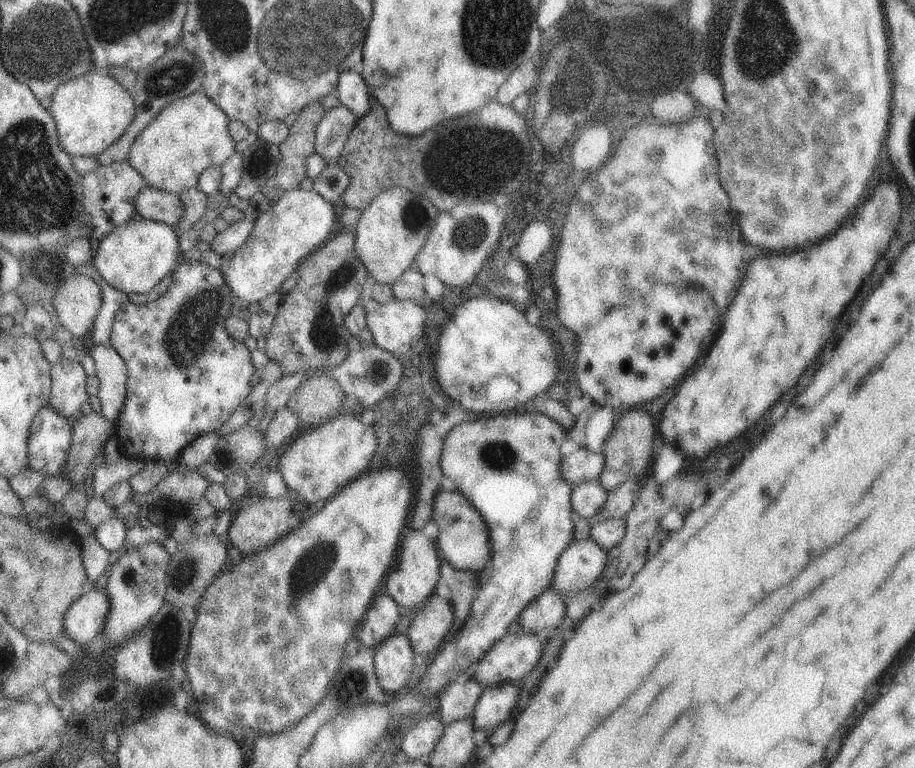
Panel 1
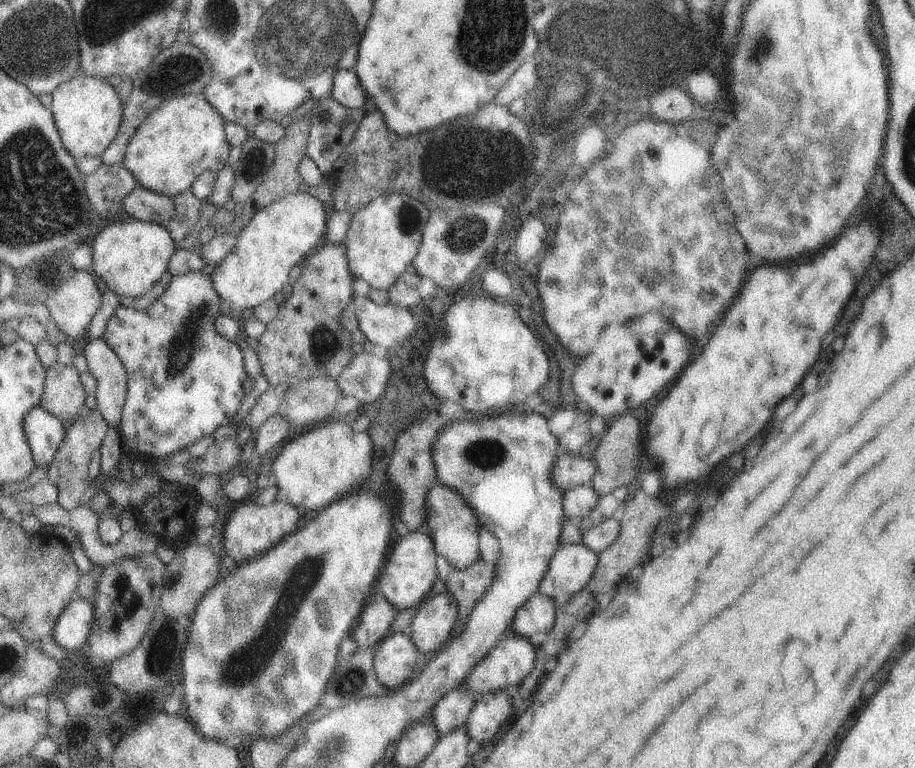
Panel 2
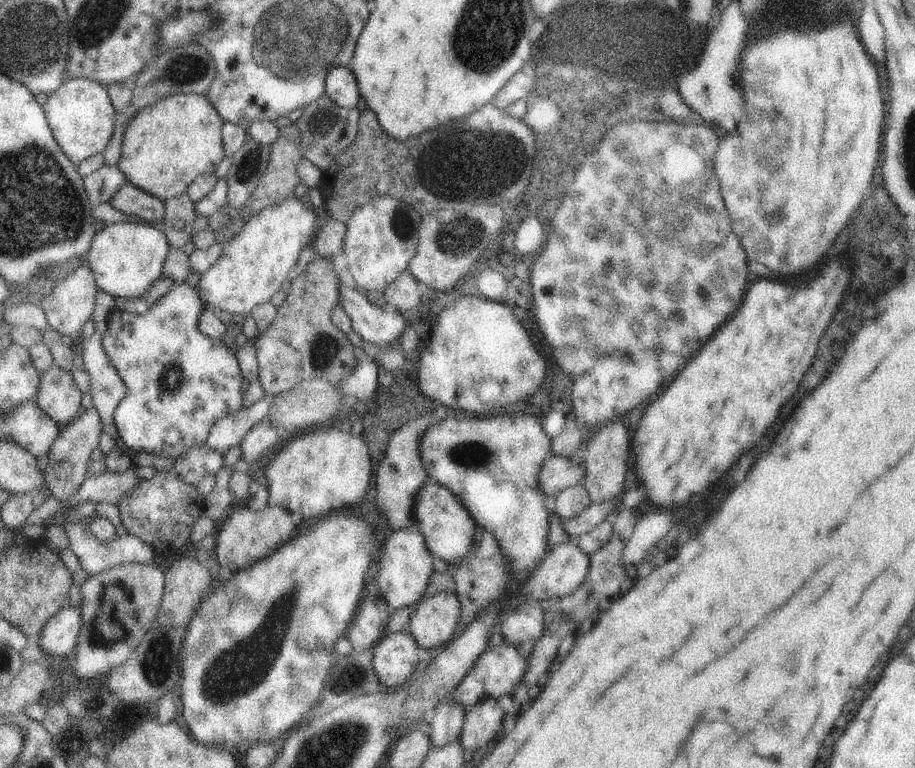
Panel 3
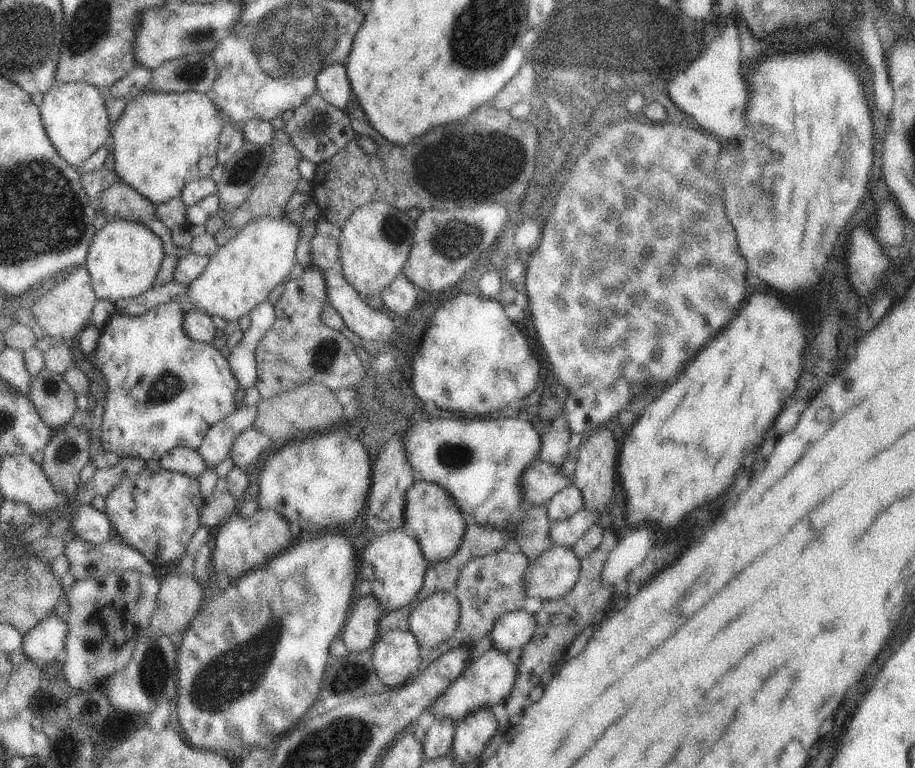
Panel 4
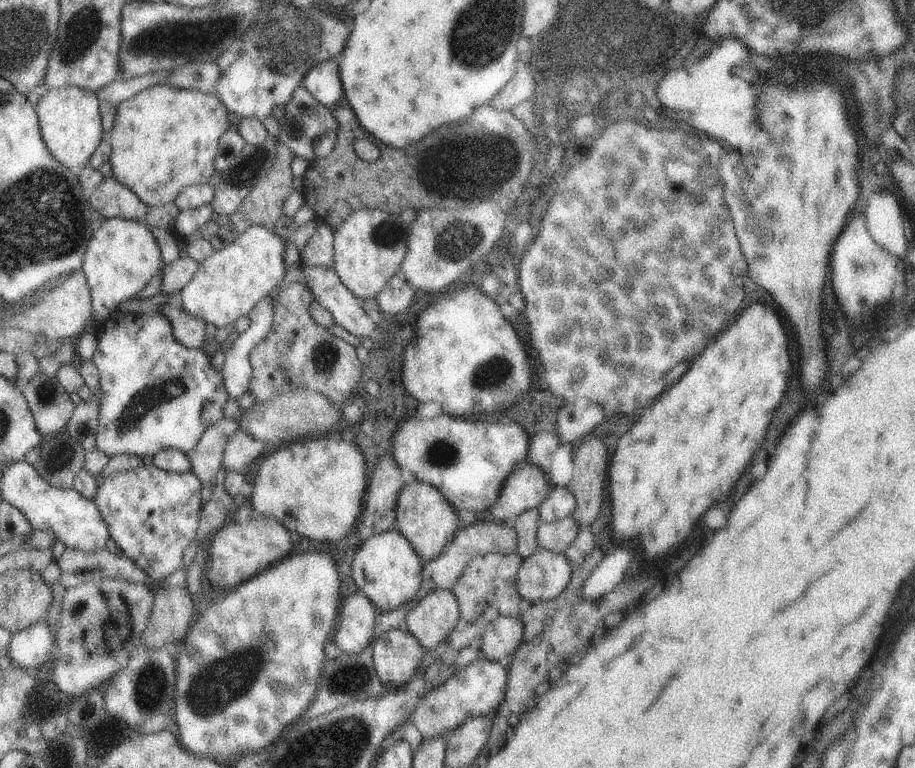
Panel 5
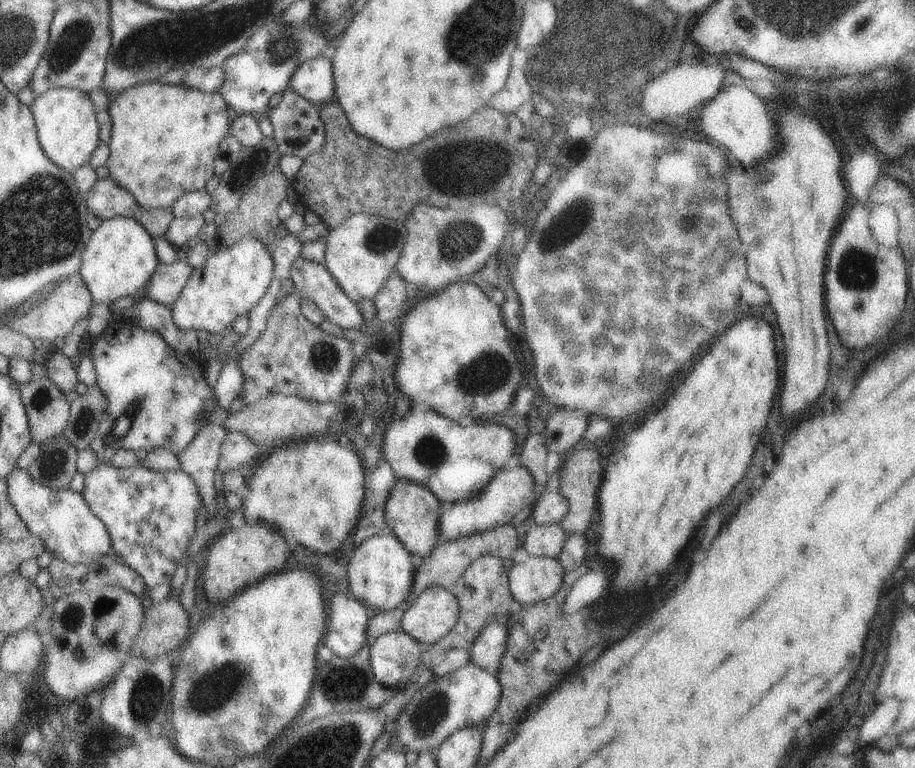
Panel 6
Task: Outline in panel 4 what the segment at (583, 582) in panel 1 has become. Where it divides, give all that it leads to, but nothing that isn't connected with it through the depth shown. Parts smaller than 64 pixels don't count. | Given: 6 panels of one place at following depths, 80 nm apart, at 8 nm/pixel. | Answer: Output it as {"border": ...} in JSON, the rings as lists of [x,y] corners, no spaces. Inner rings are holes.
{"border":[[[550,546],[525,570],[523,579],[526,597],[540,598],[543,602],[562,598],[576,584],[580,565],[572,549]]]}

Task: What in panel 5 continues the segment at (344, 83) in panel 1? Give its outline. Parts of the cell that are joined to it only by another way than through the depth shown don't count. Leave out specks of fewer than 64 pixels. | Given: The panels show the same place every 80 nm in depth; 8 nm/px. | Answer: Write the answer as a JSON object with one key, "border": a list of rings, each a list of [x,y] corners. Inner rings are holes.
{"border":[[[339,58],[325,60],[305,71],[300,87],[304,87],[320,104],[331,108],[343,98],[339,75]]]}

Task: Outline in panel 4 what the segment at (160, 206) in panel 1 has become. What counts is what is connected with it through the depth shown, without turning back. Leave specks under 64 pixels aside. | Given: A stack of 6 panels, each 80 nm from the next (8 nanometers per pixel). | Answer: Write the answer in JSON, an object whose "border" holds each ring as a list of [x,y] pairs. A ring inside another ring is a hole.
{"border":[[[122,180],[114,181],[101,192],[95,208],[108,220],[148,220],[156,205]]]}

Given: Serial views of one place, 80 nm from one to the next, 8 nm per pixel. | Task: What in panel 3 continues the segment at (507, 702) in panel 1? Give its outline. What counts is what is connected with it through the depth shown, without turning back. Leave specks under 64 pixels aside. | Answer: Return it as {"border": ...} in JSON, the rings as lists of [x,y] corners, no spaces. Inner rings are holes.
{"border":[[[493,698],[475,704],[465,716],[459,741],[464,752],[476,752],[486,746],[500,730],[504,712]]]}

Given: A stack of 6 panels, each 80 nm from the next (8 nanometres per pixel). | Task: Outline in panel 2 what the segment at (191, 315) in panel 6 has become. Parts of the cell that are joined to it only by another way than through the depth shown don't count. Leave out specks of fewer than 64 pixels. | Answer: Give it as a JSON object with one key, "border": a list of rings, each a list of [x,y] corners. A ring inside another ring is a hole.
{"border":[[[292,193],[267,204],[241,230],[235,246],[209,273],[216,294],[230,302],[235,314],[272,299],[288,282],[292,267],[302,264],[320,246],[327,220],[321,200],[308,193]]]}

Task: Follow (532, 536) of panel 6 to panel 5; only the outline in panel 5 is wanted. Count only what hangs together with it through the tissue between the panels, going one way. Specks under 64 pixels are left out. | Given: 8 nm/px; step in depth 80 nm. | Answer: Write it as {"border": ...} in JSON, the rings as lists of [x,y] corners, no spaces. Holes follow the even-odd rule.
{"border":[[[573,516],[554,523],[539,523],[538,528],[538,549],[550,550],[550,552],[565,553],[568,546],[580,532],[580,524]]]}

